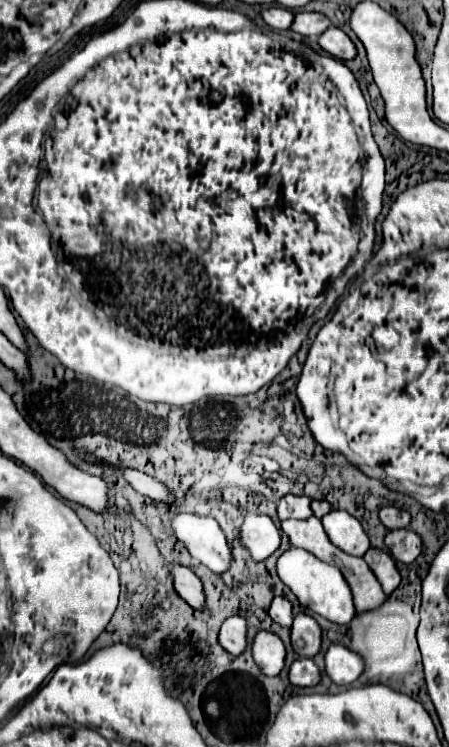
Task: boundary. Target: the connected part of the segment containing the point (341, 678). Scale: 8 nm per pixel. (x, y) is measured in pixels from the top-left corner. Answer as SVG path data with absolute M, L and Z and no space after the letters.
M331 645L325 653L325 667L327 667L327 675L337 685L349 685L363 673L365 663L359 653L343 645Z

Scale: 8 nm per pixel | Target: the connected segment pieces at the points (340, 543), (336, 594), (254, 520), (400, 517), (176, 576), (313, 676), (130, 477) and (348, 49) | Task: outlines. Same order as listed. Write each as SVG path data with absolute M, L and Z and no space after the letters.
M335 509L335 511L327 513L321 521L323 521L325 533L329 535L331 543L337 545L339 549L343 549L345 553L363 557L367 553L367 549L371 547L369 537L365 535L361 523L347 511Z
M291 547L289 551L285 551L279 557L277 575L295 593L299 603L303 607L309 607L317 615L321 615L321 617L325 617L325 619L329 619L337 625L347 625L357 617L353 597L351 597L351 589L349 589L347 581L341 577L341 571L333 565L327 565L327 563L319 561L313 553Z
M247 515L241 527L241 541L255 561L263 561L281 545L281 533L271 517Z
M383 507L379 513L379 519L391 531L391 529L407 527L411 521L411 515L409 515L409 511L401 511L397 507Z
M171 565L171 575L175 581L177 593L193 609L205 611L205 591L203 591L203 583L199 581L199 577L189 567L181 567L181 565Z
M297 659L289 669L289 679L297 687L313 687L321 681L321 671L311 659Z
M125 469L125 479L127 479L141 495L147 495L147 497L151 497L151 499L155 499L155 501L159 501L159 503L167 503L167 505L175 503L173 491L171 491L165 483L161 483L161 481L149 477L149 475L145 475L145 473L139 473L139 471L133 471L133 469Z
M331 27L327 29L327 33L323 33L319 37L319 45L333 57L341 59L341 61L349 61L357 55L355 43L339 29L339 27Z

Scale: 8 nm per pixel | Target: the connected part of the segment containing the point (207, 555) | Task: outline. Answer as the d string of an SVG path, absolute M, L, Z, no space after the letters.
M179 513L173 519L173 531L189 549L191 557L207 565L213 573L225 573L229 569L233 561L231 545L215 519Z

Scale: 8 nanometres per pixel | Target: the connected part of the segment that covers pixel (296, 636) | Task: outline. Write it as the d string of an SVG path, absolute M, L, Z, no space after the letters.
M299 613L291 627L291 645L299 657L315 657L321 651L321 627L319 623Z

